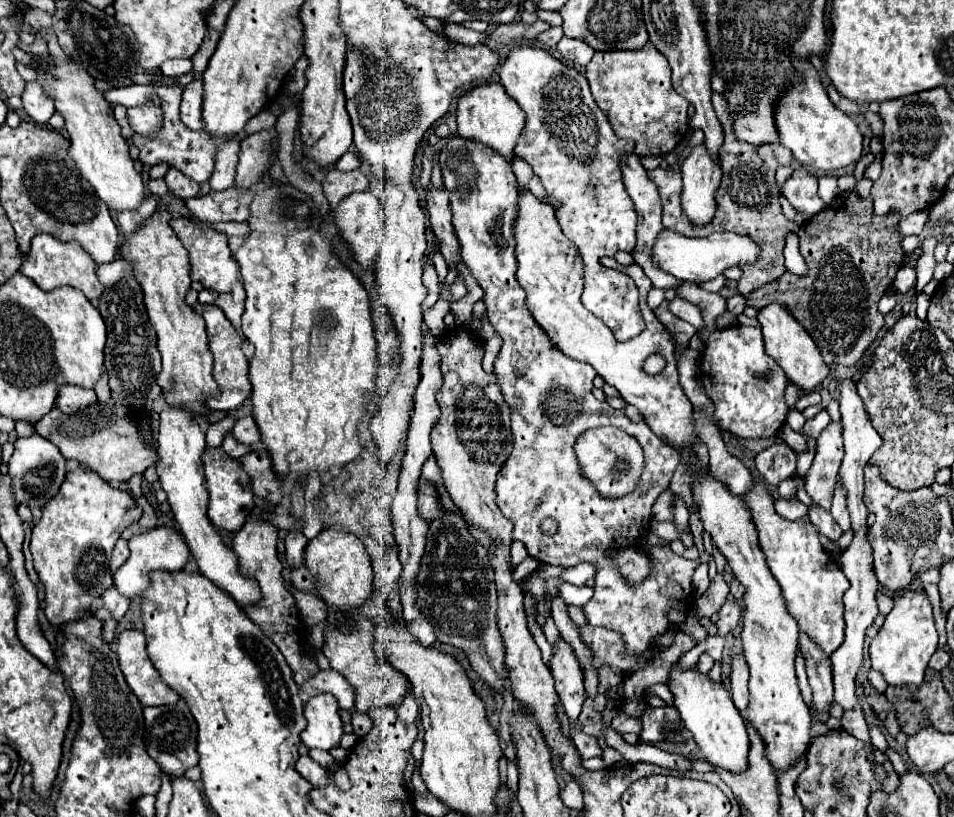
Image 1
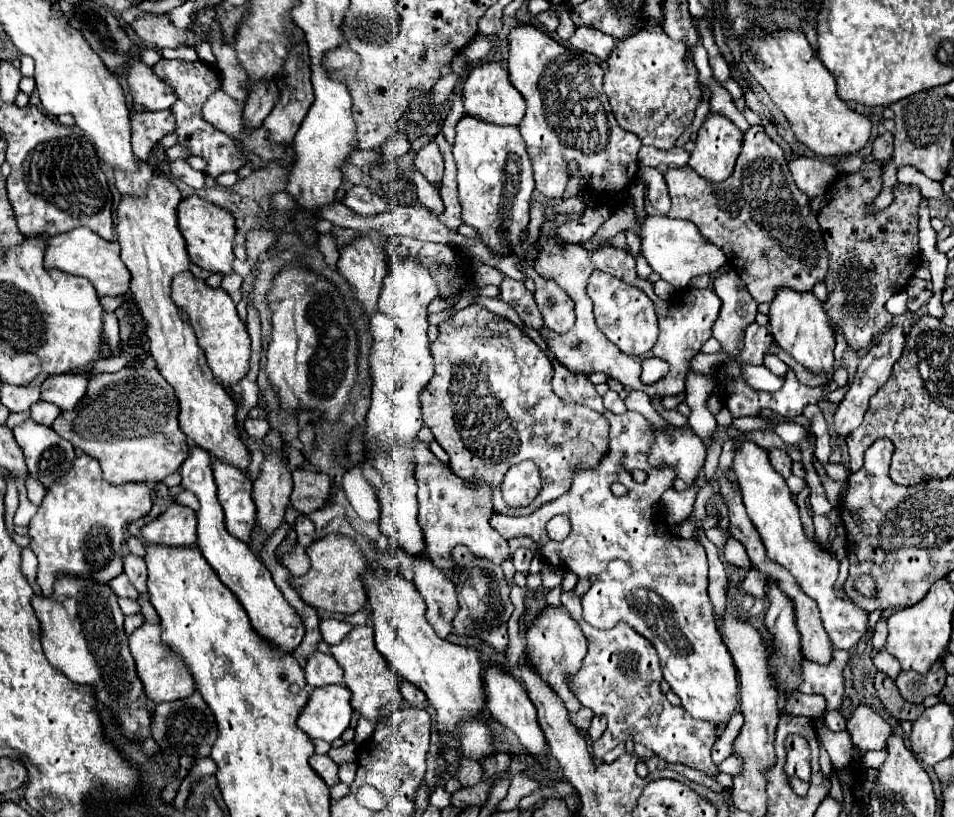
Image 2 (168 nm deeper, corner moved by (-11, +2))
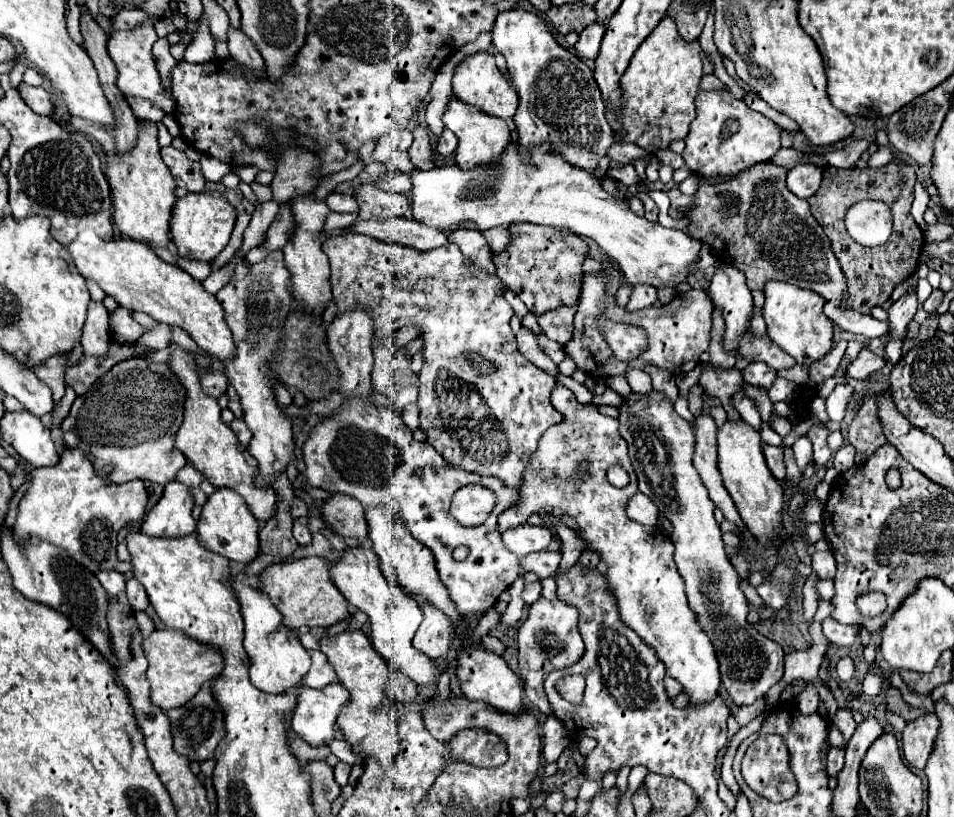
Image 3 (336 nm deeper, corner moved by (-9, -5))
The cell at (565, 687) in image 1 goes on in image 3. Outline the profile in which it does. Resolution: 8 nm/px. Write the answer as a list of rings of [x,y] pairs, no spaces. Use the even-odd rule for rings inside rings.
[[[540,597],[536,603],[530,605],[528,619],[518,629],[518,665],[522,671],[524,681],[524,693],[532,705],[536,705],[542,713],[550,715],[550,705],[544,695],[542,681],[552,669],[564,669],[574,665],[582,653],[584,653],[584,641],[578,631],[578,611],[570,603],[564,603],[560,599],[548,601]]]

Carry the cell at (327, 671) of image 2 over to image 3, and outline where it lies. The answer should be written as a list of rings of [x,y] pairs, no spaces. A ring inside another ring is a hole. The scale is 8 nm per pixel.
[[[308,651],[308,653],[312,657],[312,665],[310,665],[310,671],[306,673],[306,677],[302,679],[302,685],[320,689],[320,687],[326,687],[328,683],[338,681],[332,665],[328,663],[326,655],[322,655],[322,651]]]

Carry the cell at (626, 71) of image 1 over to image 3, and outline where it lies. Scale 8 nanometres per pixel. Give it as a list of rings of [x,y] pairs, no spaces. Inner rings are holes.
[[[664,17],[636,49],[626,73],[622,75],[622,89],[626,99],[626,105],[620,111],[622,115],[608,111],[606,119],[616,131],[624,127],[626,141],[636,143],[650,153],[656,149],[668,149],[670,141],[684,139],[688,135],[688,127],[696,115],[694,97],[700,89],[700,77],[700,43],[688,43],[680,39],[676,23]]]

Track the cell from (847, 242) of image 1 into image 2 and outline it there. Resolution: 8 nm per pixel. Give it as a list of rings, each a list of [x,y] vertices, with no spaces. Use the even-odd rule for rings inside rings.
[[[872,162],[864,164],[856,174],[840,174],[834,184],[834,196],[828,202],[826,208],[818,212],[818,224],[826,238],[826,250],[830,254],[830,268],[826,274],[826,288],[828,288],[828,300],[824,304],[824,312],[828,314],[828,322],[834,332],[842,332],[846,338],[846,344],[858,352],[872,348],[872,340],[886,330],[892,324],[892,314],[884,308],[886,300],[894,296],[896,292],[902,292],[914,270],[920,266],[920,248],[918,248],[918,204],[920,204],[920,190],[918,186],[906,186],[898,184],[894,188],[894,202],[880,212],[868,214],[866,210],[876,200],[876,196],[882,190],[882,164]]]

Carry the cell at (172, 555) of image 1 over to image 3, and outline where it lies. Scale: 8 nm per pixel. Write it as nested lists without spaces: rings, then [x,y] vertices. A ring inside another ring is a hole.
[[[172,481],[166,485],[162,499],[142,521],[142,533],[152,537],[180,537],[196,531],[192,519],[194,497],[192,489]]]

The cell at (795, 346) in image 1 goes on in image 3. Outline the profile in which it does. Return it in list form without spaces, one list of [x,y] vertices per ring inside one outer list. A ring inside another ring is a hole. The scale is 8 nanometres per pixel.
[[[772,281],[764,287],[764,321],[768,337],[788,355],[792,355],[800,365],[810,365],[818,359],[822,359],[832,345],[832,321],[824,315],[824,299],[816,295],[814,291],[804,291],[798,287],[792,287],[790,283]]]

